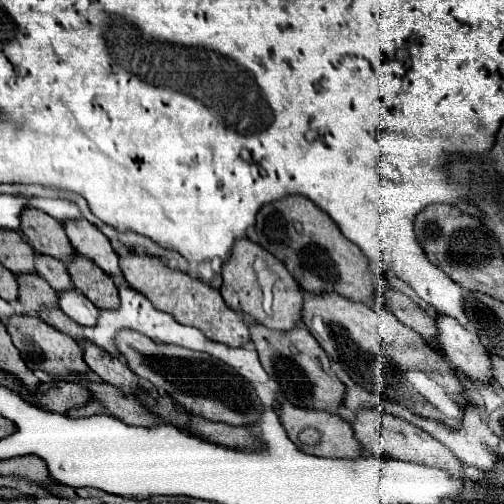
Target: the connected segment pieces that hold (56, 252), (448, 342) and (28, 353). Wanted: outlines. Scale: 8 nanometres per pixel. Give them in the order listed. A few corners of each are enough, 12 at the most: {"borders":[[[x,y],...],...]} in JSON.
{"borders":[[[39,209],[21,213],[21,235],[37,253],[75,255],[63,225]],[[435,315],[447,361],[477,381],[493,381],[475,331]],[[13,315],[7,331],[29,369],[89,373],[73,337],[39,317]]]}

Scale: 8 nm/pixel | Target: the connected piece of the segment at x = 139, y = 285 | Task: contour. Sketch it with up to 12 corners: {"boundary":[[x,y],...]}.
{"boundary":[[145,253],[119,257],[127,283],[211,341],[249,343],[217,289]]}

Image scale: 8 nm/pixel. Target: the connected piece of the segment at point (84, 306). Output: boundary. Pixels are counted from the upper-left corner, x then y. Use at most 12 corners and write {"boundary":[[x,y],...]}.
{"boundary":[[79,291],[57,293],[59,307],[79,325],[95,325],[97,307]]}

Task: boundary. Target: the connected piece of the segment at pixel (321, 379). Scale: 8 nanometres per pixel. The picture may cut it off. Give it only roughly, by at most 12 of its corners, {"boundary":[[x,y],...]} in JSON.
{"boundary":[[249,323],[289,403],[337,413],[345,385],[307,327]]}

